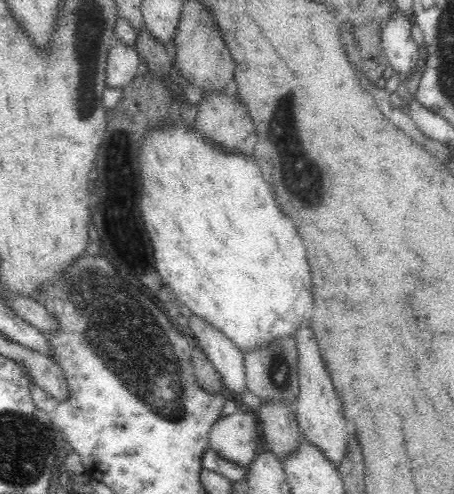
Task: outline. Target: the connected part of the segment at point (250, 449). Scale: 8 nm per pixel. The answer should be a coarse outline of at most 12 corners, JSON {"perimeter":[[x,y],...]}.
{"perimeter":[[248,407],[220,419],[209,448],[239,466],[257,456],[258,415]]}

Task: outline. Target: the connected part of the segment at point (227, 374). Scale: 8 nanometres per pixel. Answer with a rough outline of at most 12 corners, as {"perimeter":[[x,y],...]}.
{"perimeter":[[192,313],[188,329],[220,373],[225,393],[248,389],[242,352]]}

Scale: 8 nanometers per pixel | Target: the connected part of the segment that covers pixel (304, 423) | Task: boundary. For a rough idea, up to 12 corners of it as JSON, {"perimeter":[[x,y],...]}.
{"perimeter":[[310,322],[296,341],[302,439],[338,469],[353,435]]}

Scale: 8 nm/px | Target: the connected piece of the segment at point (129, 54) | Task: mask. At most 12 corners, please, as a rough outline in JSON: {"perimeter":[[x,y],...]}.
{"perimeter":[[114,40],[107,88],[131,82],[141,63],[134,46]]}

